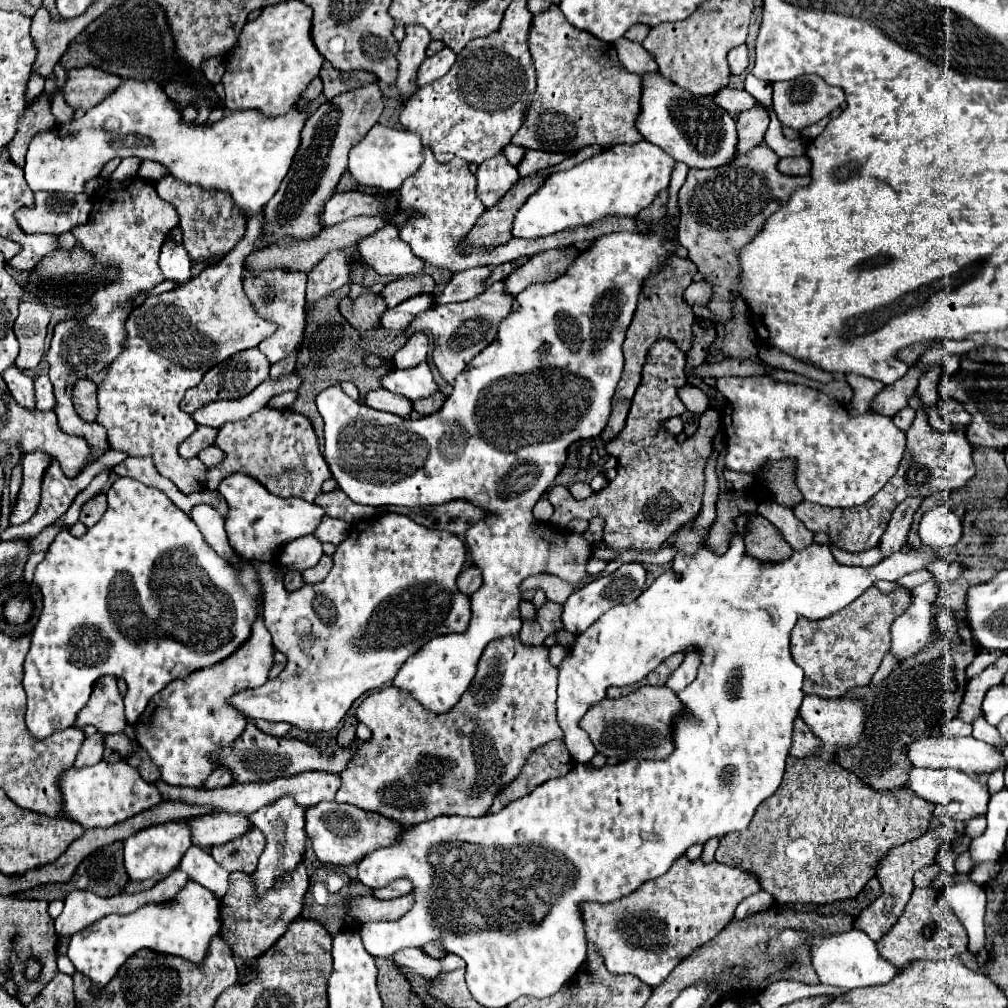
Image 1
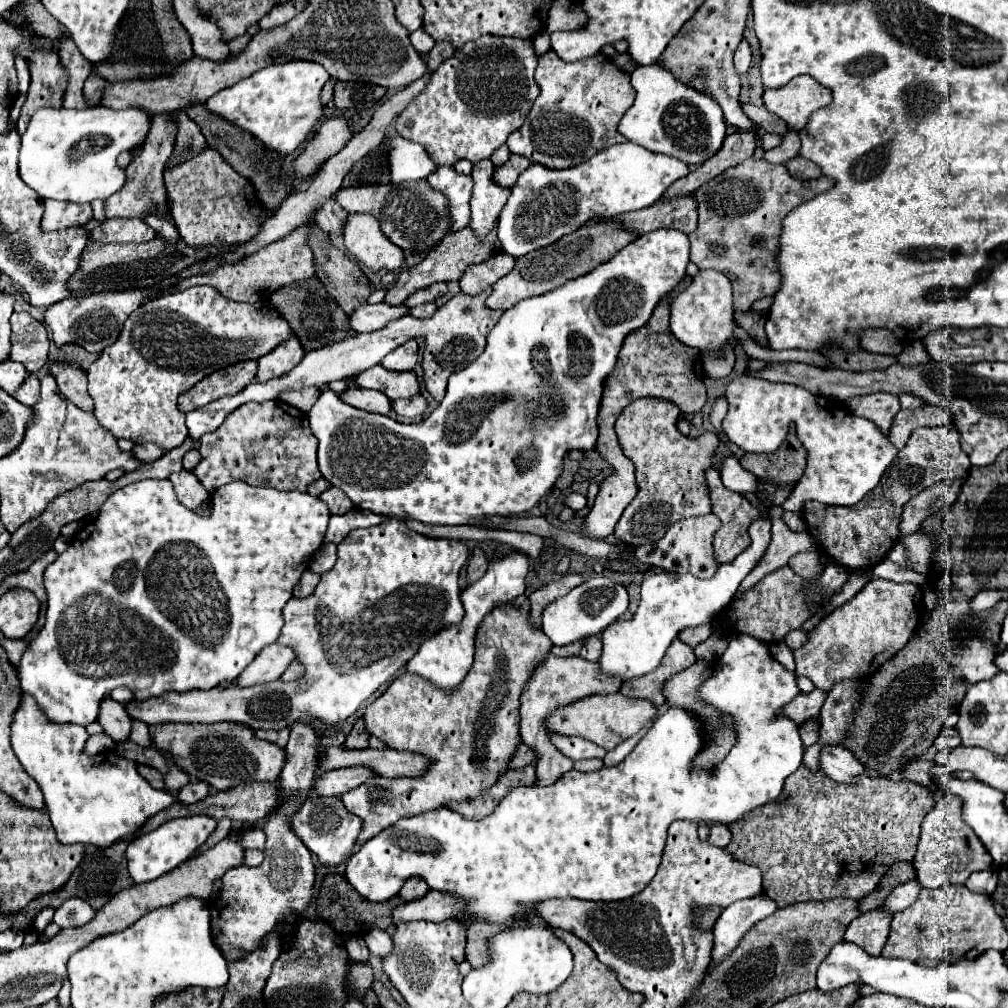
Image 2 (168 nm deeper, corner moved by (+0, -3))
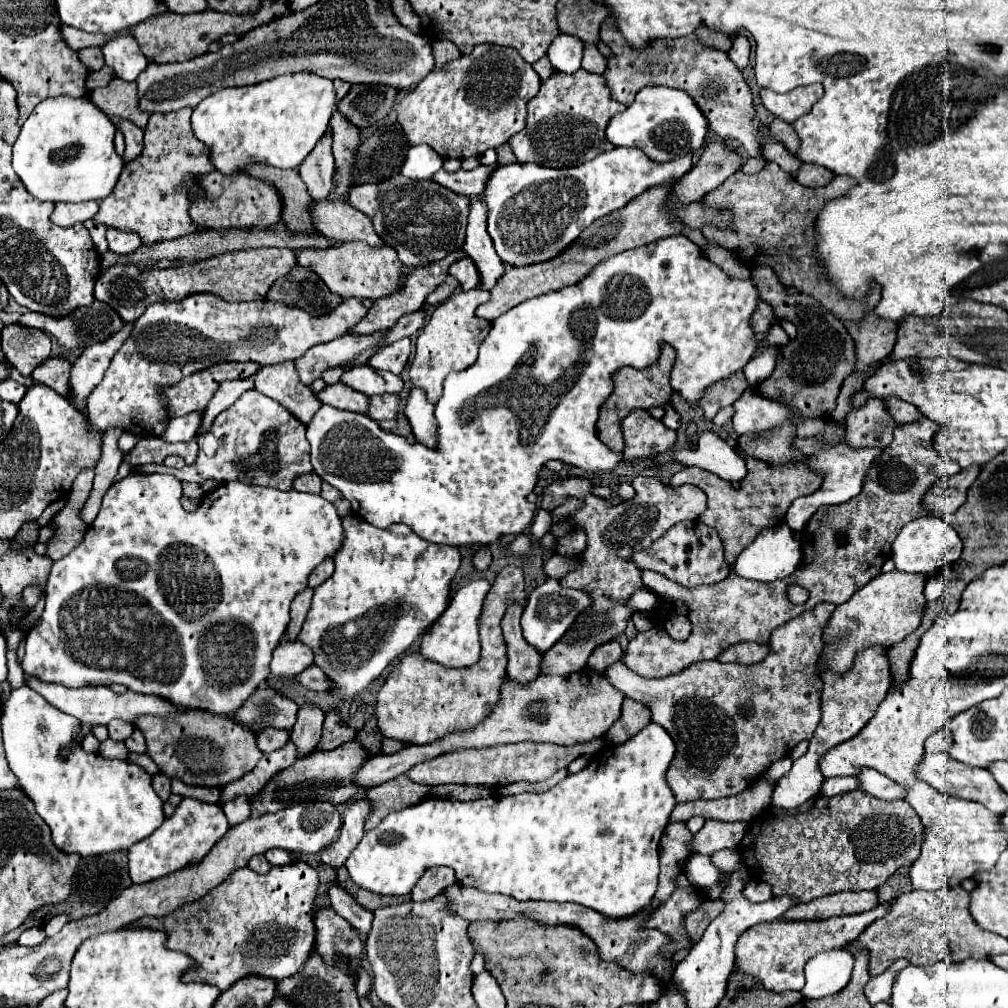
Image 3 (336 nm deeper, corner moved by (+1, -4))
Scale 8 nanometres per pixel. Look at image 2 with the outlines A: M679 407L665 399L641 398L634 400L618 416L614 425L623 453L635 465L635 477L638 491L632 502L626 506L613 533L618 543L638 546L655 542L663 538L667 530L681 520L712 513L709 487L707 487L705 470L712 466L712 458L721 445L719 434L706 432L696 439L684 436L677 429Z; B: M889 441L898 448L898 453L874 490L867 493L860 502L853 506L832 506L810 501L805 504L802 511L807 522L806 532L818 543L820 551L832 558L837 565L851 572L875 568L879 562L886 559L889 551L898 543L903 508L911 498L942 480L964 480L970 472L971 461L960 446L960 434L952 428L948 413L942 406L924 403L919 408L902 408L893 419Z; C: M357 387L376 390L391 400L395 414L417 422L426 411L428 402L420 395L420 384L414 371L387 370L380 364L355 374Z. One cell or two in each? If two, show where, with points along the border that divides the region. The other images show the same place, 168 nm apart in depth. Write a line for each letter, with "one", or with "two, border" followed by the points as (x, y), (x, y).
A: one
B: two, border (950, 424), (917, 427), (908, 436), (904, 446), (898, 451)
C: two, border (419, 395), (416, 394), (411, 397), (400, 397), (391, 400)

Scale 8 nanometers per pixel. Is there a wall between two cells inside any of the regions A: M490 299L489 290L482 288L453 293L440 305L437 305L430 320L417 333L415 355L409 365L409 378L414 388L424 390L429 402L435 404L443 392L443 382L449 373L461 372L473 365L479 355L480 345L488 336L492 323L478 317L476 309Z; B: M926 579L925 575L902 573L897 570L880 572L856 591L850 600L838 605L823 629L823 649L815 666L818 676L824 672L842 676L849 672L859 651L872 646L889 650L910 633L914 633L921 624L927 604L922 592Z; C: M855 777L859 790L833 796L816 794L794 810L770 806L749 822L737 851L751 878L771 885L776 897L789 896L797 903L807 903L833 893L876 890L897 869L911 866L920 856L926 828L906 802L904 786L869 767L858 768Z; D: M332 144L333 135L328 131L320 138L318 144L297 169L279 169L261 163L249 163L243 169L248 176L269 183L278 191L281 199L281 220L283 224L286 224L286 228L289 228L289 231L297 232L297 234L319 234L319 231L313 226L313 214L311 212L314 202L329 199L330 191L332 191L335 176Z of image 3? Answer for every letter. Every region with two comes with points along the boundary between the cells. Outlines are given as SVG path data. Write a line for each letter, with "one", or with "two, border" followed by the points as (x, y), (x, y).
A: one
B: one
C: two, border (859, 790), (861, 789), (872, 796), (884, 800), (896, 798), (904, 800)
D: two, border (297, 169), (301, 180), (305, 184), (307, 193), (315, 201)

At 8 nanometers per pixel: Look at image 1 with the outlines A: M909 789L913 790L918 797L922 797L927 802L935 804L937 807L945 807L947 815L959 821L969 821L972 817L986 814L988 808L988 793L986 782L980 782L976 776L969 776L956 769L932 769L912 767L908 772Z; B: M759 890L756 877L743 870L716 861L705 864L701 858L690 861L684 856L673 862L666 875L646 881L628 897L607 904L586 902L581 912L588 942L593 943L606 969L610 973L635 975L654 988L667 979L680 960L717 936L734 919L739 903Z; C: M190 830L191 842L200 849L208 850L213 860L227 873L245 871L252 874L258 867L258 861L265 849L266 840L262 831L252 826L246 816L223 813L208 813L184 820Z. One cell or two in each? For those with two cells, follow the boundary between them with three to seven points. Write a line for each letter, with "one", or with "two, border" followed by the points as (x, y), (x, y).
A: one
B: one
C: two, border (251, 826), (223, 844), (213, 846), (209, 851)

